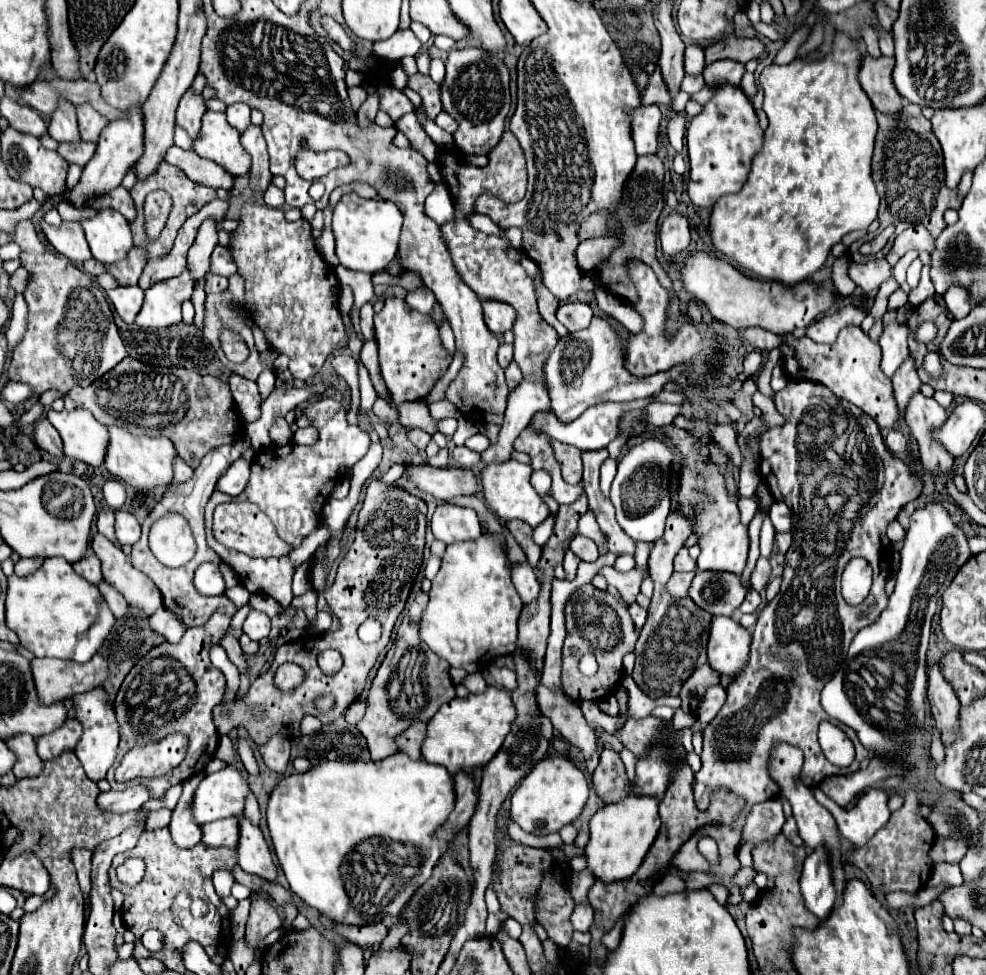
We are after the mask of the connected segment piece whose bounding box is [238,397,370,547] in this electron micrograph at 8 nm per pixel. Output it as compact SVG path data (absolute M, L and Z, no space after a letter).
M322 397L320 401L316 403L310 403L306 409L304 409L304 417L310 419L310 423L318 429L318 441L310 447L300 447L296 443L288 443L284 447L278 447L278 445L270 445L268 449L264 449L262 453L256 455L256 459L252 461L252 475L250 475L250 481L246 485L246 489L238 495L238 501L252 501L256 505L260 505L264 509L264 513L270 517L270 521L274 523L276 527L276 533L280 539L284 539L286 543L290 545L300 545L302 539L312 531L316 529L316 525L320 523L320 513L322 513L322 507L324 503L328 501L330 493L332 493L332 487L336 485L336 481L340 479L340 473L338 469L342 465L348 465L348 467L354 467L368 451L368 445L370 445L370 437L360 431L356 425L350 425L348 419L348 409L344 407L344 403L340 403L338 399L332 399L332 397Z

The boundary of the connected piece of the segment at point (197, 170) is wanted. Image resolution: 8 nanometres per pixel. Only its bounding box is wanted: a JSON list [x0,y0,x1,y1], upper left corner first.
[164,145,234,191]

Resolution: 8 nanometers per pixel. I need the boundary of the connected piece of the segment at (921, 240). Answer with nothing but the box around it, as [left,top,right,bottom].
[886,225,935,267]

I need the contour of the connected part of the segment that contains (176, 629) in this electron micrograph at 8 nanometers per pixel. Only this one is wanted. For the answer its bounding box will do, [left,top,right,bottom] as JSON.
[150,607,186,643]

